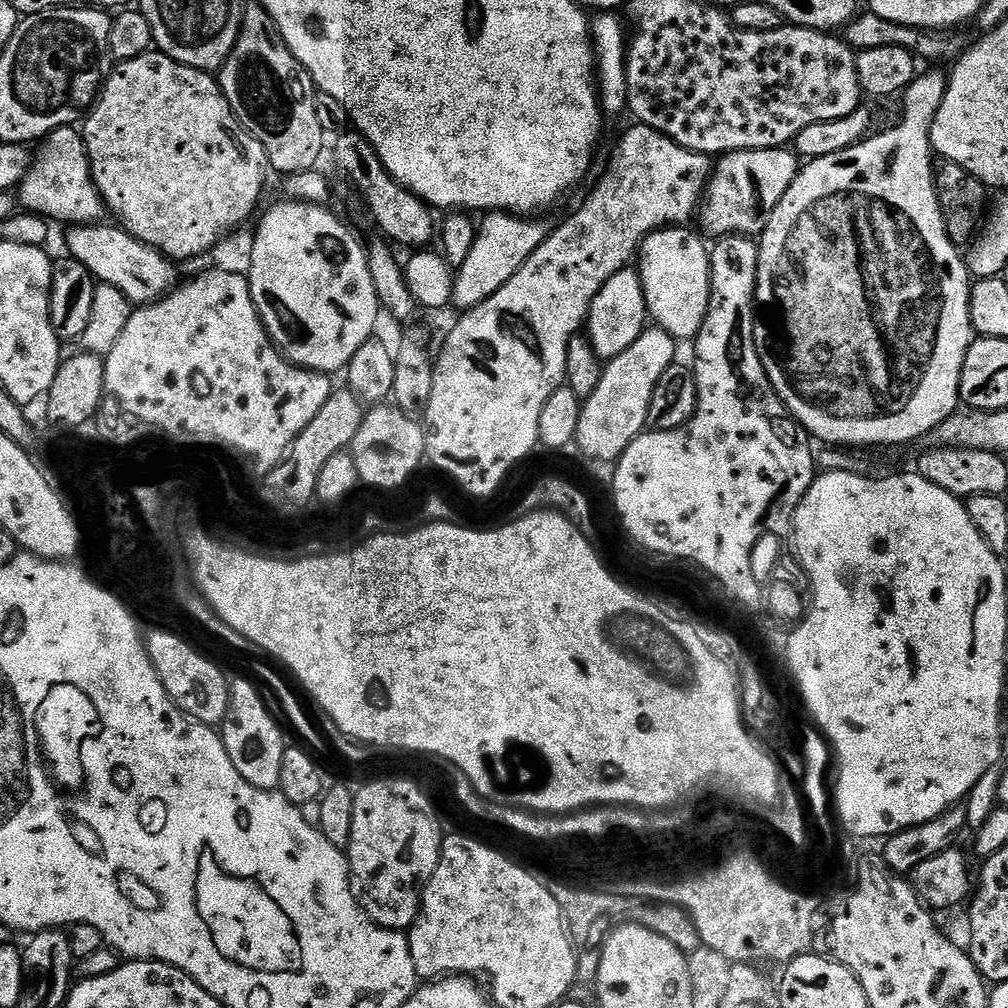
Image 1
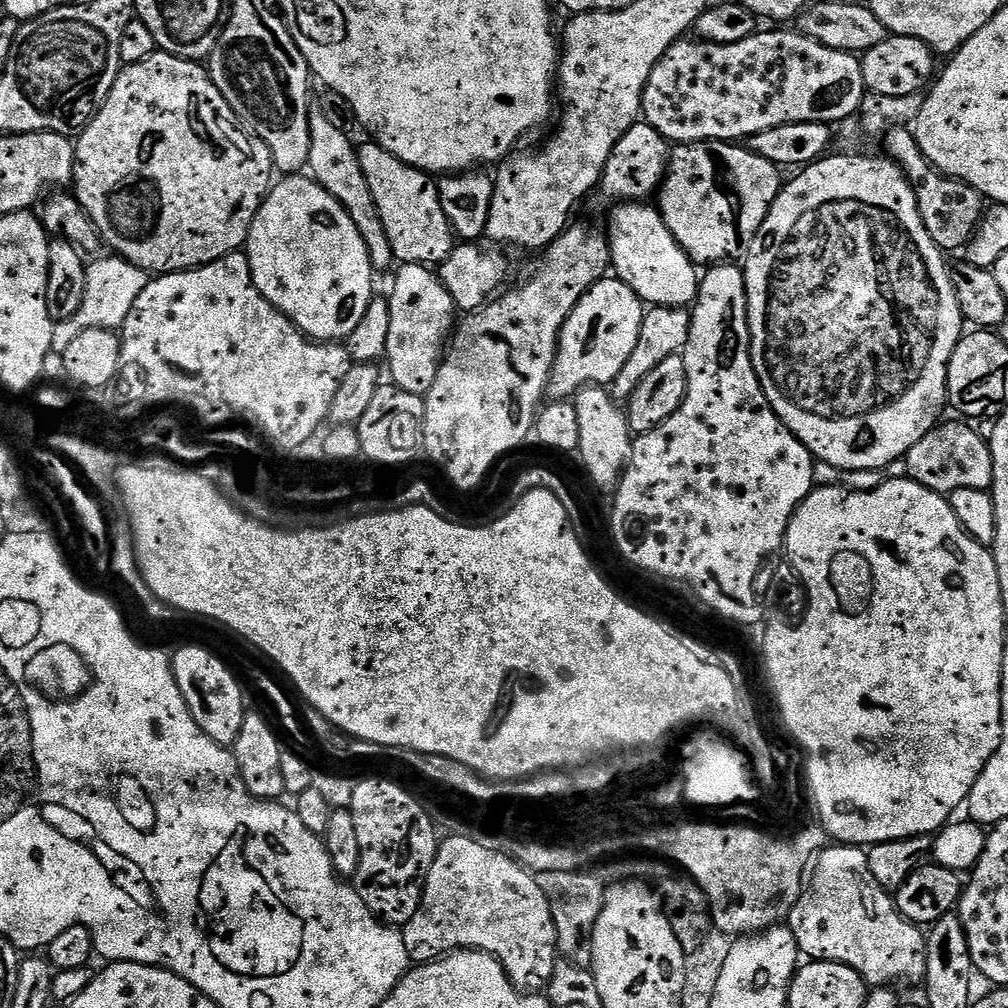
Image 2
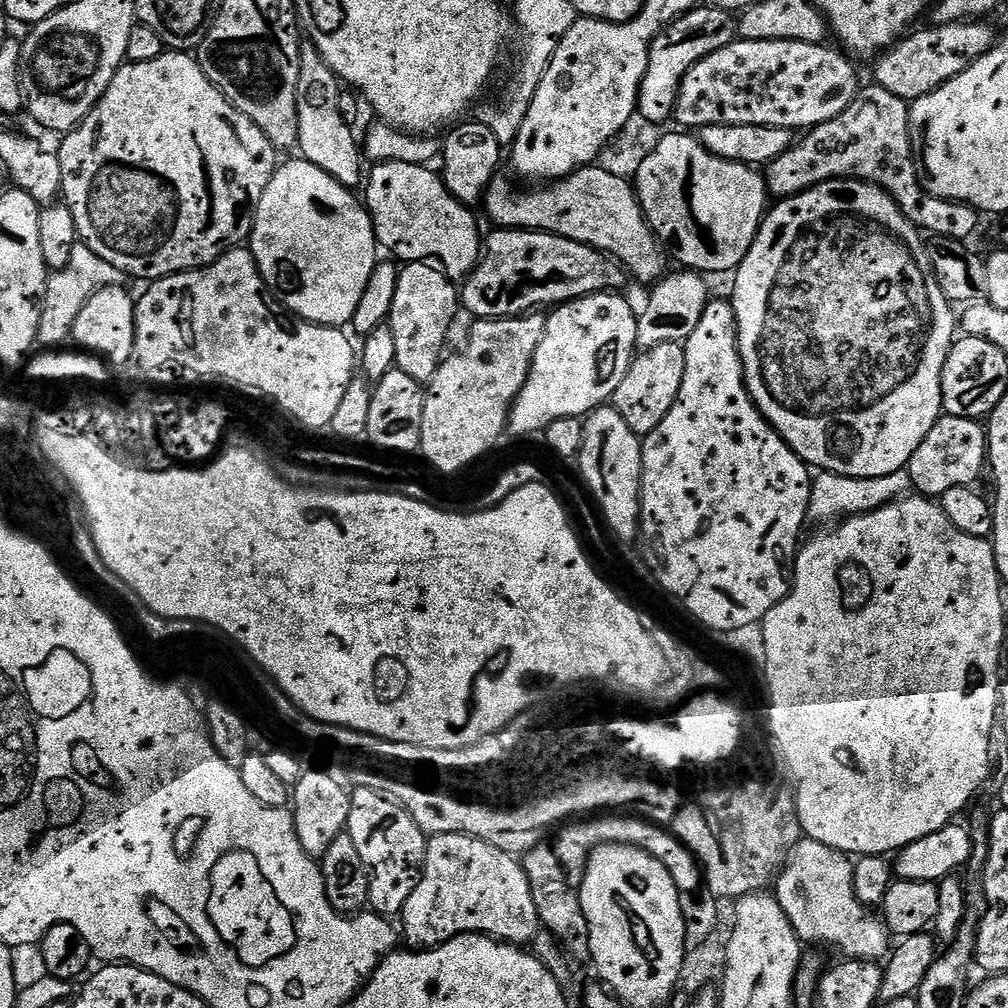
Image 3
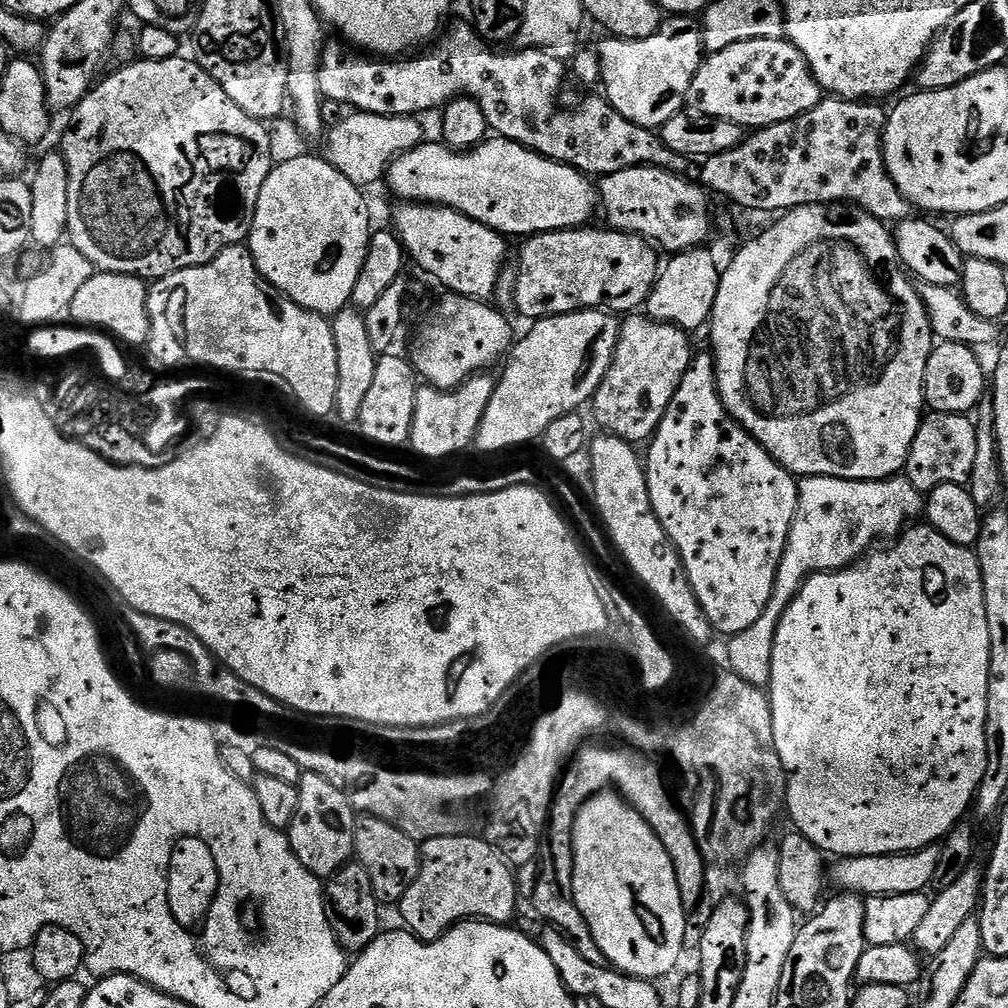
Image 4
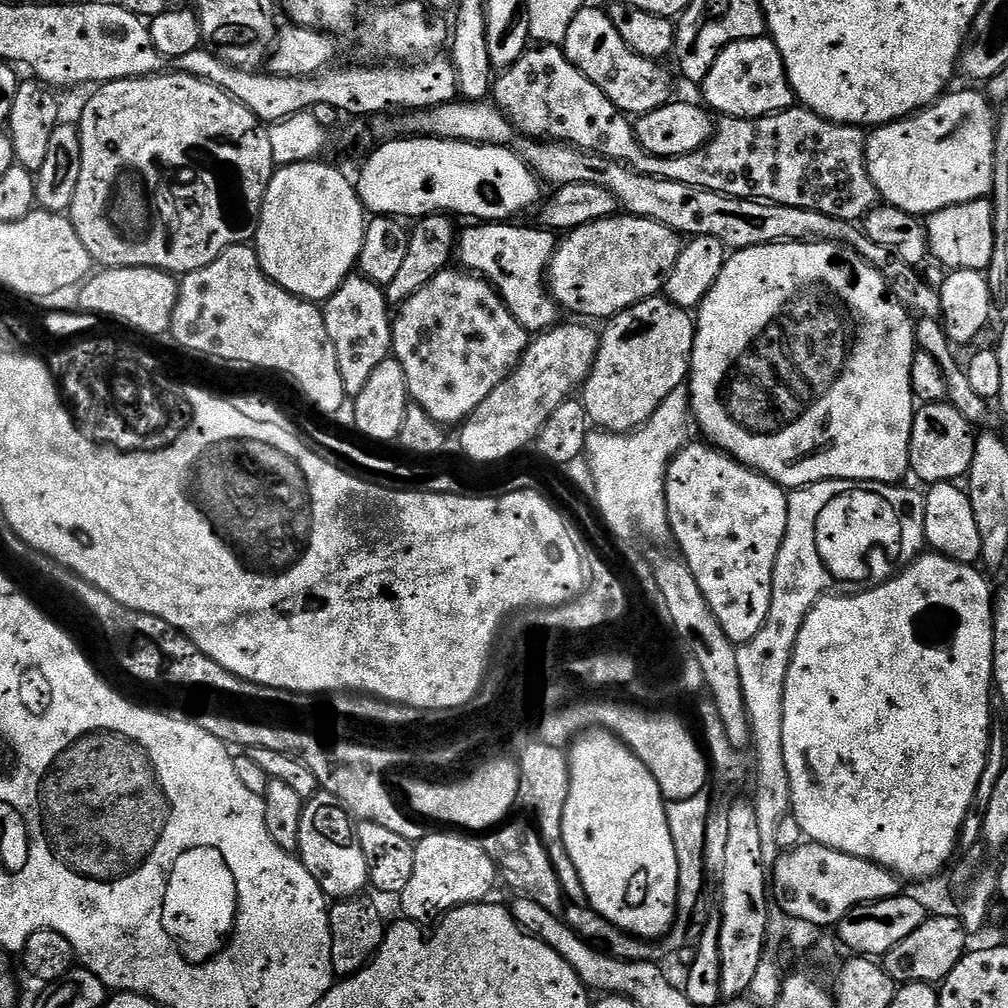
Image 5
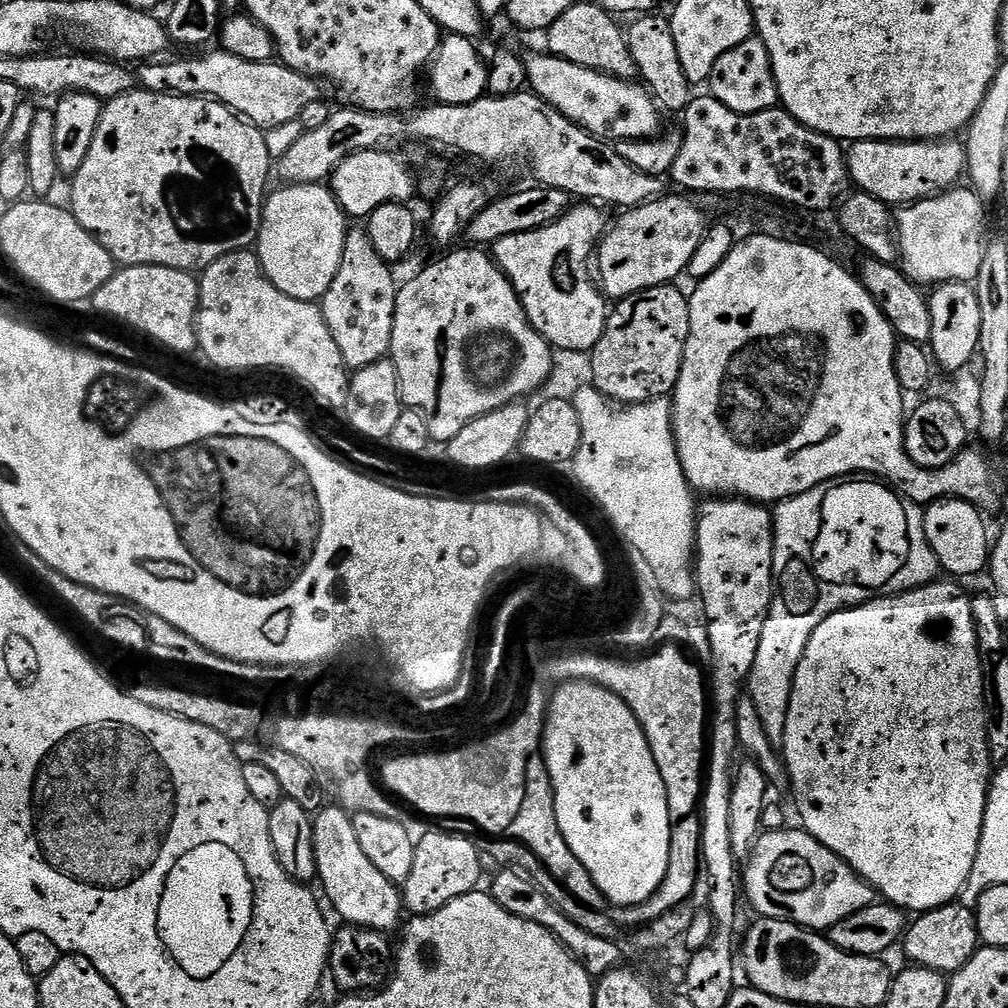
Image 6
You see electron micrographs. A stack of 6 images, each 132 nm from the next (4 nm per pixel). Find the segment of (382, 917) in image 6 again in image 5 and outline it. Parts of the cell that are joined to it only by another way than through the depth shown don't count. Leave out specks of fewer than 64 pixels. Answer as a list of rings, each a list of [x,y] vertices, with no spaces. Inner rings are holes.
[[[323,790],[317,792],[304,805],[298,855],[306,866],[306,870],[310,870],[310,874],[314,874],[314,882],[318,882],[318,886],[324,891],[324,895],[333,901],[359,897],[363,893],[360,891],[369,887],[366,854],[362,854],[362,846],[356,837],[353,817],[349,816],[348,812],[338,802],[338,798],[334,798],[329,792]]]

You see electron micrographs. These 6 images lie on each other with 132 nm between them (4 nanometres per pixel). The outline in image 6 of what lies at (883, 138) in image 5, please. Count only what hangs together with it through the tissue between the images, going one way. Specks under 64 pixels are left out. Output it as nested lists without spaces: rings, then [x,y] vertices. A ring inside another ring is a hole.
[[[952,138],[935,142],[857,140],[847,149],[846,159],[851,183],[859,191],[870,194],[889,206],[915,204],[917,200],[935,196],[959,185],[966,172],[963,143]]]

